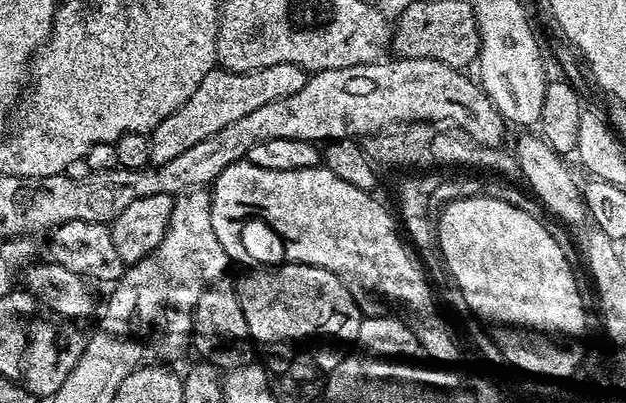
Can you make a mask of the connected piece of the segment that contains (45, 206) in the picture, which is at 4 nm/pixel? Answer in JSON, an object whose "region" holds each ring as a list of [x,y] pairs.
{"region":[[[431,57],[393,60],[379,59],[373,65],[319,69],[307,76],[304,87],[300,87],[296,95],[266,103],[259,110],[244,115],[244,119],[228,123],[224,131],[216,131],[216,135],[200,139],[196,147],[188,147],[188,151],[163,165],[135,170],[120,167],[98,173],[88,171],[84,177],[74,179],[67,174],[49,178],[44,186],[36,189],[42,203],[42,228],[50,231],[68,221],[106,225],[138,198],[166,193],[181,195],[191,189],[213,186],[214,180],[229,165],[247,160],[252,147],[268,139],[329,143],[357,139],[366,134],[381,134],[387,128],[385,125],[402,127],[407,123],[431,122],[461,129],[482,145],[498,147],[503,144],[507,122],[473,76],[465,77],[467,74],[463,70],[433,61]]]}

